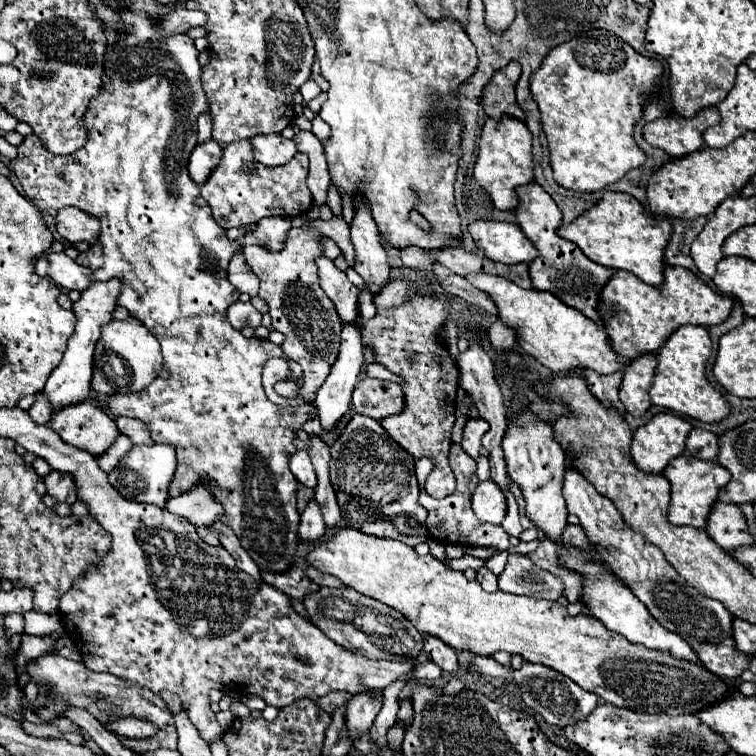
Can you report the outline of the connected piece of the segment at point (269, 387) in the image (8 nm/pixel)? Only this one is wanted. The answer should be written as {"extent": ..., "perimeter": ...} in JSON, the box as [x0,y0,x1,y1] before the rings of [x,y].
{"extent":[263,358,289,406],"perimeter":[[[273,358],[273,360],[267,360],[265,368],[263,368],[263,388],[265,388],[265,394],[271,402],[275,402],[277,406],[289,406],[289,398],[281,398],[275,390],[273,390],[273,384],[279,382],[279,380],[285,380],[285,362],[281,358]]]}

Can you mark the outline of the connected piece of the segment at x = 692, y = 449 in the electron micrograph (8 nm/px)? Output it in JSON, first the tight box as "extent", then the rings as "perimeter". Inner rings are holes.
{"extent":[687,428,719,460],"perimeter":[[[693,428],[687,438],[687,454],[701,460],[715,460],[719,452],[719,438],[707,430]]]}

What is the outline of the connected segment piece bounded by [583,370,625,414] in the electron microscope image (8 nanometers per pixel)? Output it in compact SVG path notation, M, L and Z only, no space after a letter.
M593 370L589 372L583 372L583 378L591 390L593 396L597 396L597 400L607 406L607 408L615 408L619 414L625 412L621 400L619 400L619 386L621 386L621 378L623 378L623 372L615 372L615 374L609 374L609 376L601 376Z

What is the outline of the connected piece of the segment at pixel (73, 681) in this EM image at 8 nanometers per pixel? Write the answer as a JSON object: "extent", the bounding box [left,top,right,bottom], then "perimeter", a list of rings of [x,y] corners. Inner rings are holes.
{"extent":[27,654,177,754],"perimeter":[[[47,654],[47,656],[37,658],[35,664],[27,664],[27,672],[41,686],[53,684],[51,692],[47,690],[47,706],[37,710],[37,714],[43,720],[53,720],[57,716],[63,716],[65,708],[69,708],[69,706],[83,708],[83,710],[91,712],[101,724],[107,724],[109,720],[117,720],[121,716],[141,716],[141,718],[151,720],[159,728],[159,732],[157,732],[157,736],[147,738],[147,740],[127,740],[127,738],[123,740],[123,738],[119,738],[119,742],[125,748],[135,750],[137,754],[149,752],[149,750],[161,748],[161,746],[169,748],[169,750],[177,750],[175,720],[173,720],[171,710],[167,708],[167,704],[163,702],[163,698],[159,694],[149,692],[147,688],[141,688],[139,684],[129,684],[129,680],[121,680],[113,674],[91,672],[89,668],[85,668],[85,664],[61,658],[57,654]]]}

